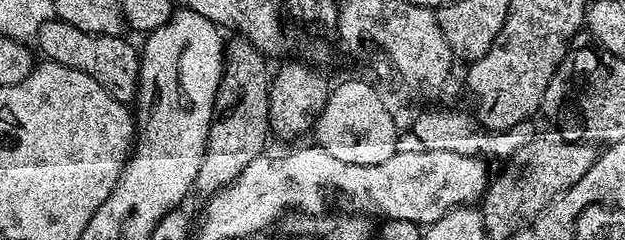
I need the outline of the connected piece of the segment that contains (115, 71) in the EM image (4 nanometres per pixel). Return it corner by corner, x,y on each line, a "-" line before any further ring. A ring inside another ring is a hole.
52,19
39,28
37,44
46,60
73,67
77,71
85,71
85,75
89,75
89,79
97,79
97,83
101,83
101,87
105,87
105,91
109,91
111,97
131,103
135,100
135,92
139,86
140,54
136,46
134,49
127,40
126,36
93,35
64,21

